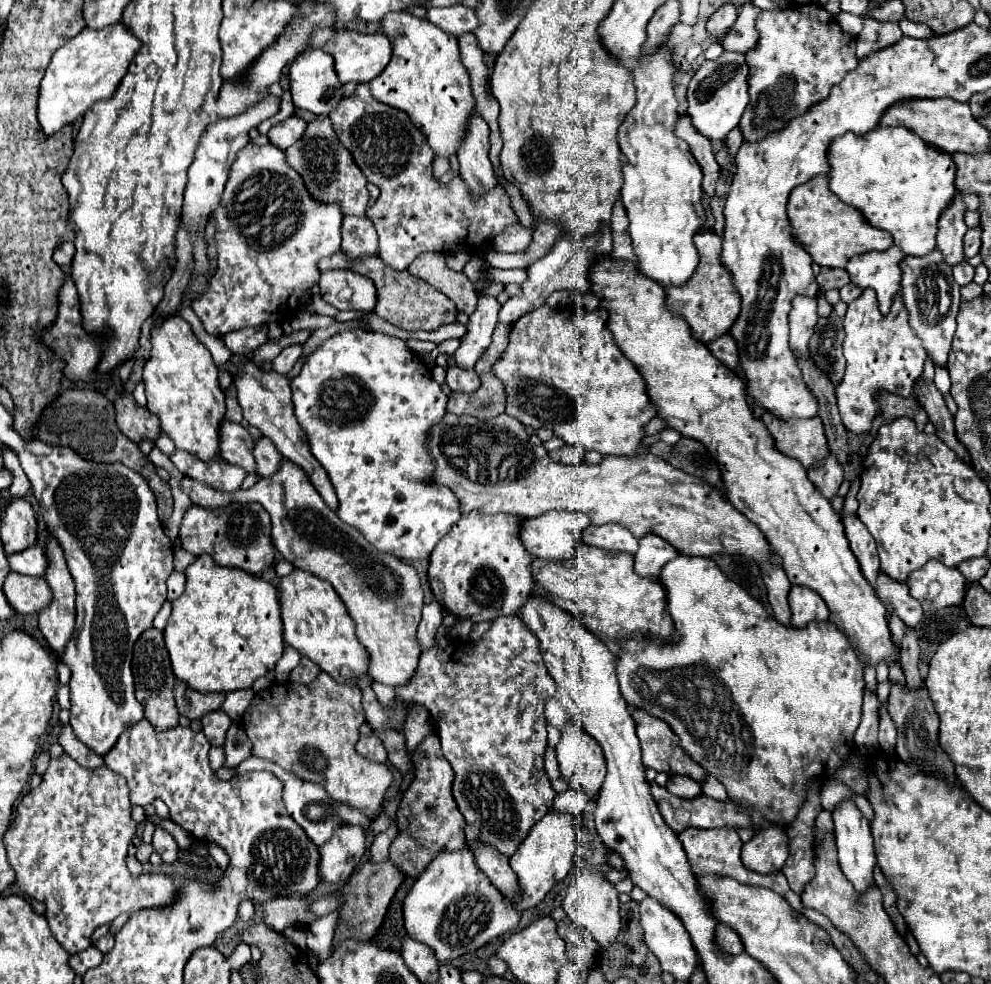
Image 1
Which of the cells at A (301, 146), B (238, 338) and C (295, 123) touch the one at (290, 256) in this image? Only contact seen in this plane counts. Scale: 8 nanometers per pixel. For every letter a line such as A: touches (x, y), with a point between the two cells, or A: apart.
A: touches (308, 191)
B: touches (243, 328)
C: touches (277, 146)

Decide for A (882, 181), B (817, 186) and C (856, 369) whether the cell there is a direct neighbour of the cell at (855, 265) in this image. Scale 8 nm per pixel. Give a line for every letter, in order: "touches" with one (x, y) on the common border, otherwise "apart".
A: touches (900, 249)
B: touches (867, 252)
C: touches (878, 303)

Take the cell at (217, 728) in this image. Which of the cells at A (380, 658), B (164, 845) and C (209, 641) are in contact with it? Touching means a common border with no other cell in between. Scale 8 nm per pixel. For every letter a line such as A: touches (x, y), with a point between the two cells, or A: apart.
A: apart
B: apart
C: apart

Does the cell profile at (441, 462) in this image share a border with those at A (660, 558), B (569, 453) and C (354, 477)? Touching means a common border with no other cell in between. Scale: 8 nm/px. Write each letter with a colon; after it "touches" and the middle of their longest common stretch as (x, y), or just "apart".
A: touches (661, 539)
B: touches (561, 462)
C: touches (434, 468)

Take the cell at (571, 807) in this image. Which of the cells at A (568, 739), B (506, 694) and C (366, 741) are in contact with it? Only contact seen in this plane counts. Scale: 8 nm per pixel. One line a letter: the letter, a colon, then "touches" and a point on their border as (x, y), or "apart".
A: touches (577, 791)
B: touches (552, 802)
C: apart

